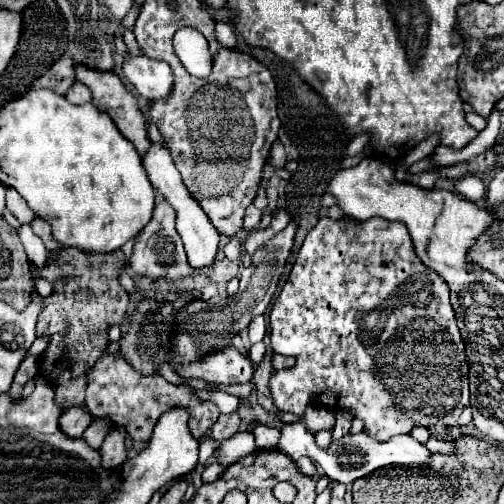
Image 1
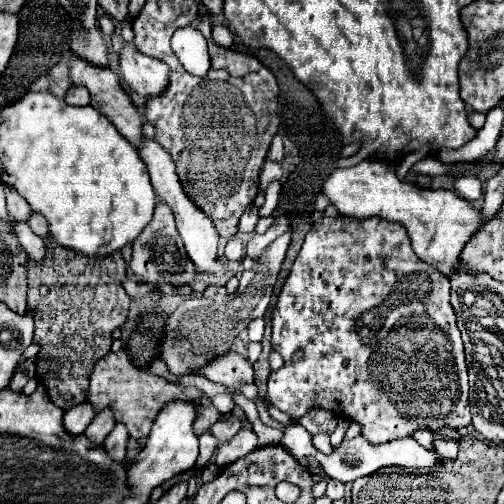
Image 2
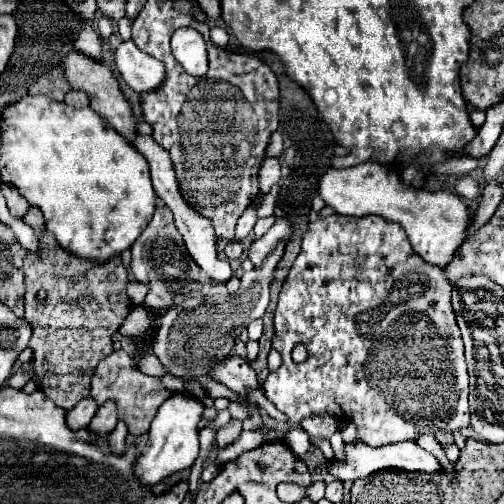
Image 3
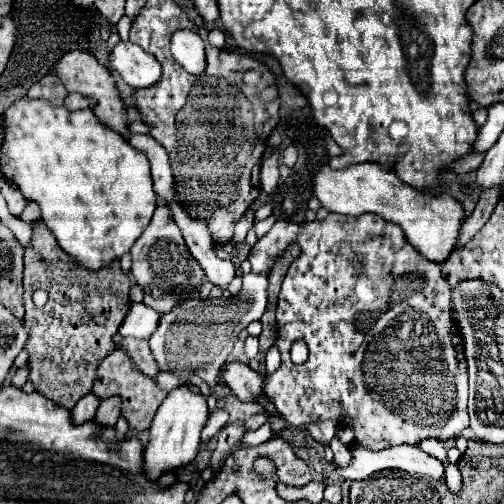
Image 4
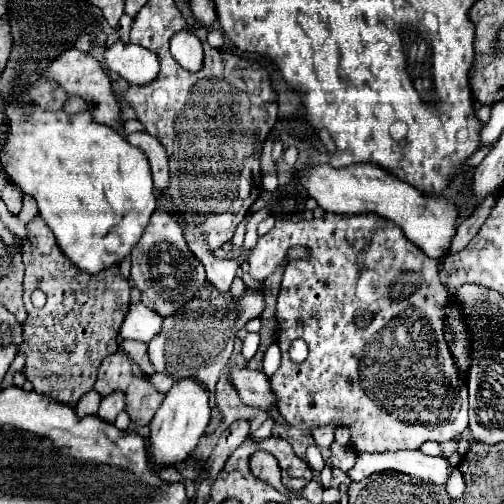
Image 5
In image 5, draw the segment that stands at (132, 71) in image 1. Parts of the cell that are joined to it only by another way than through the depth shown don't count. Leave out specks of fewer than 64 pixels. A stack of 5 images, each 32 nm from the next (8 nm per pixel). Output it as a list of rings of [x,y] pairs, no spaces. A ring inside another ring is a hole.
[[[116,42],[106,50],[106,68],[120,74],[128,84],[144,86],[160,72],[158,56],[130,42]]]

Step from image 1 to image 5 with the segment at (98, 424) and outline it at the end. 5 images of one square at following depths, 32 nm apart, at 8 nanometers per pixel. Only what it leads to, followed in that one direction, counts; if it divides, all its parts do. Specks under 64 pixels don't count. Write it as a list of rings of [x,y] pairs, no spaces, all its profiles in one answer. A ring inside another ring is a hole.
[[[112,392],[110,396],[104,396],[104,398],[102,398],[96,416],[104,418],[104,422],[114,424],[116,416],[118,416],[122,410],[124,410],[124,396],[120,396],[120,392]]]

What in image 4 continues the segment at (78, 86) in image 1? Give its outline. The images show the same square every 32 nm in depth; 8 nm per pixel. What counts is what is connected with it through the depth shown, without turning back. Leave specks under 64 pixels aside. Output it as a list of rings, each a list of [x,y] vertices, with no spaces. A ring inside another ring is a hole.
[[[72,92],[72,94],[66,96],[64,106],[66,106],[68,110],[80,110],[80,108],[88,108],[88,100],[86,100],[84,96],[80,96],[78,92]]]

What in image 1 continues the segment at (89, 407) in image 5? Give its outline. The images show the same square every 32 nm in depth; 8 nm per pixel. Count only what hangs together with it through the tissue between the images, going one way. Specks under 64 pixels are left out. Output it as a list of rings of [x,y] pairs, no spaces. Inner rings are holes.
[[[68,408],[62,416],[60,416],[60,430],[66,436],[72,438],[82,438],[82,432],[88,428],[90,424],[90,416],[82,410],[82,408]]]

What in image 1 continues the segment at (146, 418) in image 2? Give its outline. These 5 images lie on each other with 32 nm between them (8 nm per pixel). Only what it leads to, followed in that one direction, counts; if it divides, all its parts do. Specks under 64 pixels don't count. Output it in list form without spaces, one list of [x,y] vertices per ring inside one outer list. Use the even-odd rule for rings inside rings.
[[[112,354],[100,356],[100,360],[88,370],[88,386],[86,386],[86,406],[94,418],[108,418],[116,426],[124,426],[128,434],[136,442],[148,442],[152,436],[152,428],[156,420],[168,412],[168,408],[188,408],[192,412],[192,420],[188,428],[196,440],[218,420],[220,412],[214,402],[200,400],[194,394],[194,388],[188,384],[166,384],[162,376],[144,376],[136,372],[126,360],[120,360]]]

